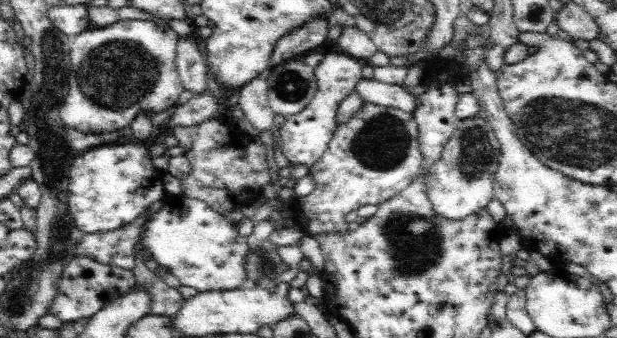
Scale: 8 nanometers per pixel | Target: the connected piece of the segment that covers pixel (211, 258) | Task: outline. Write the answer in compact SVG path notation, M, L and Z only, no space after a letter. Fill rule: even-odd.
M167 195L160 210L151 213L150 218L144 221L138 243L142 247L142 254L148 255L157 265L177 276L182 285L191 286L197 292L233 291L249 286L245 268L248 241L232 227L225 216L219 215L202 201Z

